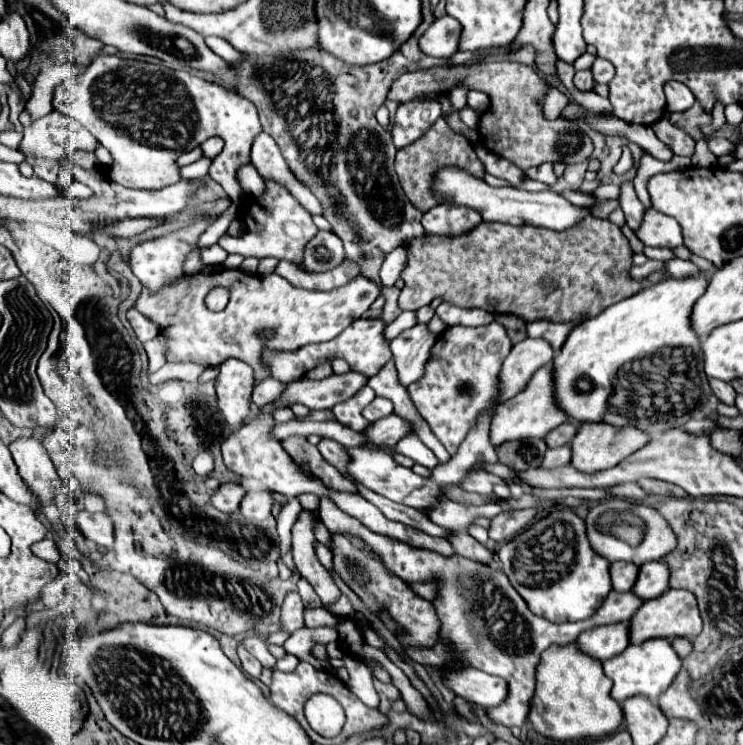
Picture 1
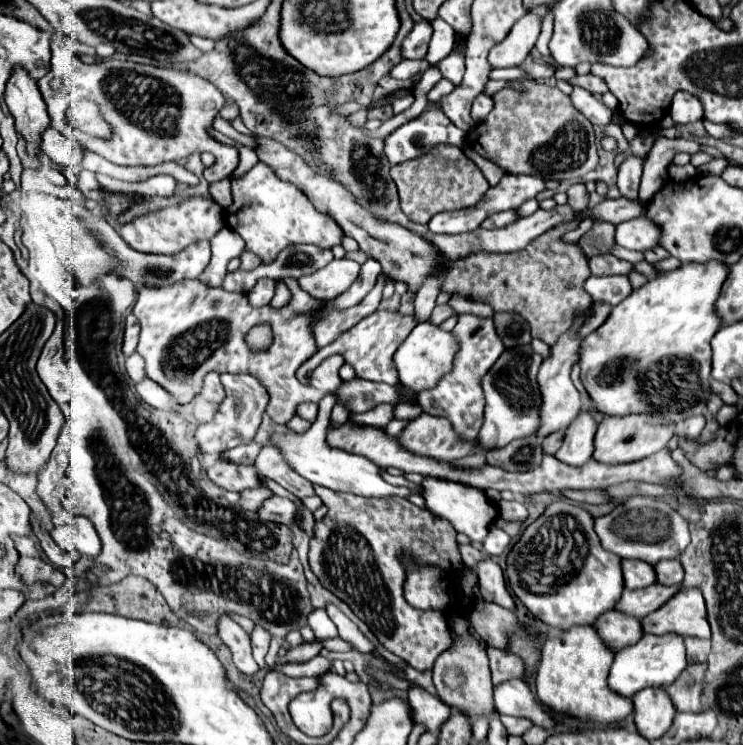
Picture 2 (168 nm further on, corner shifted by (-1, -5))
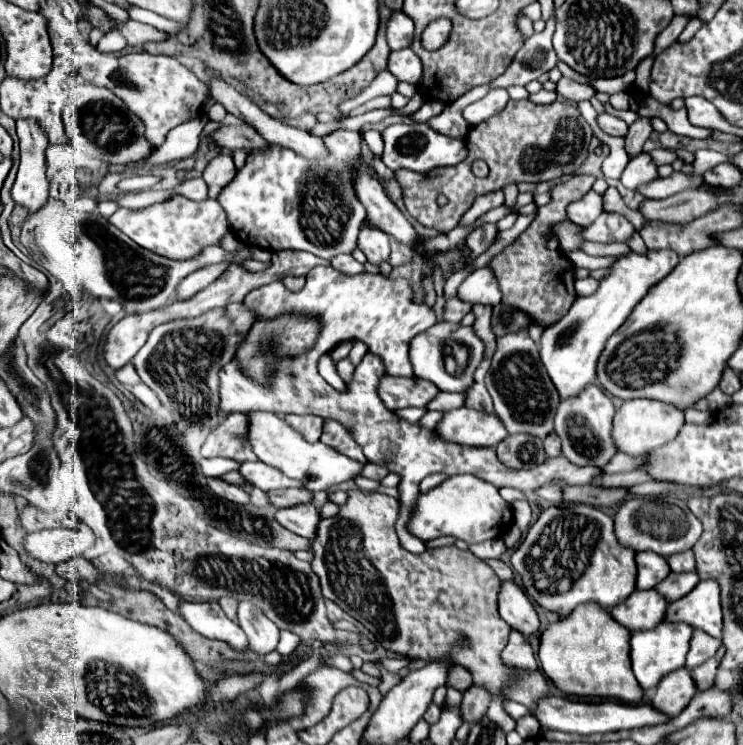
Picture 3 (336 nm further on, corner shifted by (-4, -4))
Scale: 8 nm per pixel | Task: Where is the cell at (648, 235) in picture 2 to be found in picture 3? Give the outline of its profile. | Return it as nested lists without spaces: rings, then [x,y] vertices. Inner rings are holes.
[[[603,212],[593,224],[581,228],[581,238],[591,242],[625,242],[633,230],[633,224],[625,216]]]

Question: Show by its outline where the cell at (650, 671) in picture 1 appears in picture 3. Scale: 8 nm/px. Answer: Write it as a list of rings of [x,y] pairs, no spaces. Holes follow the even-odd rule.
[[[663,620],[653,630],[639,630],[637,634],[631,634],[631,664],[633,674],[637,682],[649,690],[655,688],[663,676],[667,676],[673,670],[679,670],[685,666],[685,656],[689,652],[689,640],[693,636],[693,628],[683,622],[667,622]]]

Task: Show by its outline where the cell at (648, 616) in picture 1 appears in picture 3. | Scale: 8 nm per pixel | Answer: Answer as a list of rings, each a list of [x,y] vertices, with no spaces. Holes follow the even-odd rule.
[[[701,580],[685,598],[671,602],[667,608],[669,622],[685,622],[701,628],[713,638],[723,636],[721,588],[715,580]]]

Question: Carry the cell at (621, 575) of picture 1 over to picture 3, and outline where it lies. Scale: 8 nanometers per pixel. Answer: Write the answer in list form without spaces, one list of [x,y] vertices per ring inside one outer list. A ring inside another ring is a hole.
[[[651,550],[637,552],[637,588],[639,590],[649,590],[655,588],[661,580],[665,580],[671,572],[667,560]]]

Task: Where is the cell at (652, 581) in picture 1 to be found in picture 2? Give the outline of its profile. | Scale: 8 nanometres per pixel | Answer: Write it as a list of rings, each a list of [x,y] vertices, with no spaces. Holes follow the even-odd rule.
[[[668,559],[668,561],[660,561],[654,565],[656,571],[656,583],[662,583],[666,587],[670,585],[680,585],[684,579],[684,571],[678,559]]]

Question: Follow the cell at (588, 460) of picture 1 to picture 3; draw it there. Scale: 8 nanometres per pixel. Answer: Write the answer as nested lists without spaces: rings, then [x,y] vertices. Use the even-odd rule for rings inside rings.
[[[647,398],[625,400],[613,420],[613,440],[617,442],[621,452],[629,456],[643,456],[655,446],[669,442],[669,438],[675,438],[683,424],[685,424],[683,408],[677,408],[667,402],[659,402],[659,400],[647,400]]]

